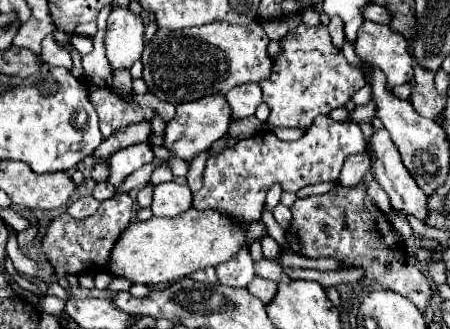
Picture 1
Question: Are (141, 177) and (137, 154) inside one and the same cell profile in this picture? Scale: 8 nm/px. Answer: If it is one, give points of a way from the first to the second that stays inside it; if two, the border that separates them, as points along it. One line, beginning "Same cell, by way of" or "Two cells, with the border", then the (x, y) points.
Two cells, with the border (115, 188), (120, 186), (130, 174), (134, 173), (134, 171), (144, 168), (146, 165), (152, 164), (152, 161), (155, 158), (155, 156)

